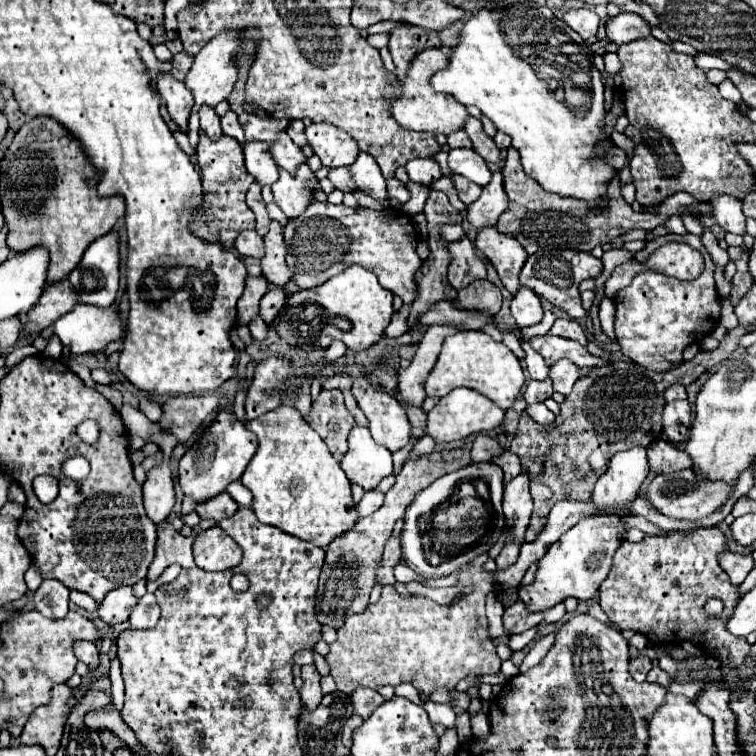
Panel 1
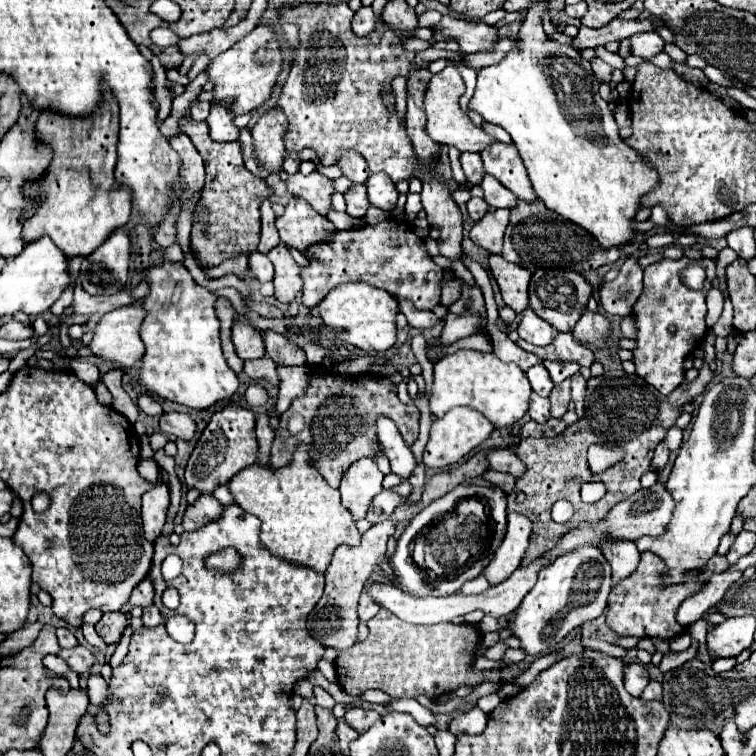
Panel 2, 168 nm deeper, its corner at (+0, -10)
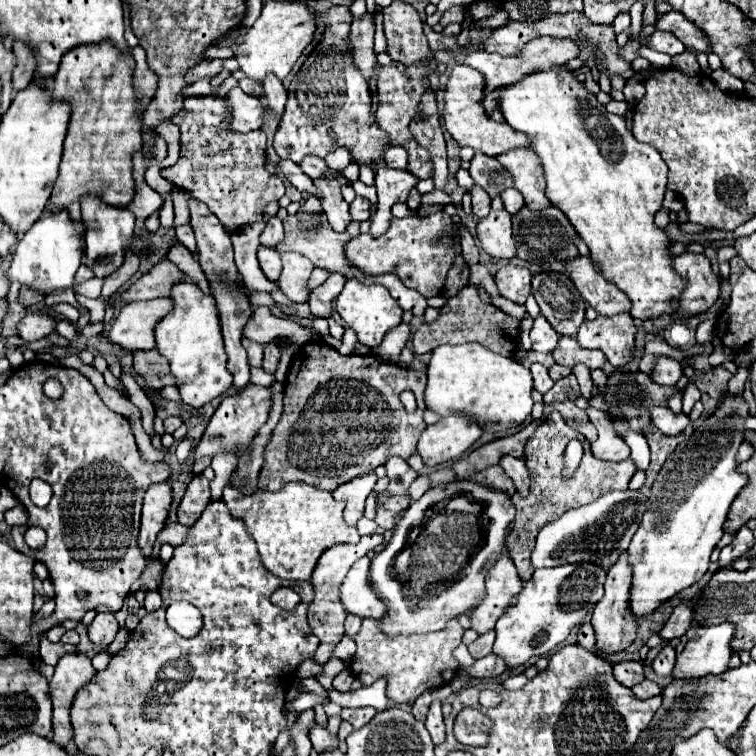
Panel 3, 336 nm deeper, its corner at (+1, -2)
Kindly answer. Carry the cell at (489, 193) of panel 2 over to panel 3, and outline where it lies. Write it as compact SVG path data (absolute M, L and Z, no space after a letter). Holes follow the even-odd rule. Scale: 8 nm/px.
M505 188L505 190L501 192L501 200L503 200L505 210L507 210L509 214L515 214L515 212L523 206L523 196L521 196L521 192L517 192L515 188Z

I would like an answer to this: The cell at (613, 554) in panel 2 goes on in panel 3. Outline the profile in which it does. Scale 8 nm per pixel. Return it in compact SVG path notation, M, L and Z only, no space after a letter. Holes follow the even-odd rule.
M625 550L617 558L617 562L609 568L607 580L605 580L605 596L597 602L597 606L593 610L591 624L593 624L595 636L597 636L597 648L599 648L597 654L599 656L619 652L635 640L637 624L635 624L631 610L629 610L629 590L631 590L631 564L629 564L629 552Z

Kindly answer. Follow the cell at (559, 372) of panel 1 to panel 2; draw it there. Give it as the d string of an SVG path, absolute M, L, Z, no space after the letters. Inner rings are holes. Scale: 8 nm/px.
M580 374L572 376L572 402L576 406L576 414L584 416L584 396L586 396L586 380Z

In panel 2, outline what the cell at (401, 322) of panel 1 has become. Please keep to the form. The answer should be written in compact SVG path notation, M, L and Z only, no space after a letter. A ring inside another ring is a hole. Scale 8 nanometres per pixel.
M384 220L376 226L336 232L328 244L310 248L310 266L302 268L302 304L312 310L324 296L344 282L366 282L394 296L408 298L416 308L434 308L440 302L440 282L444 270L432 262L426 244L414 230L400 220Z

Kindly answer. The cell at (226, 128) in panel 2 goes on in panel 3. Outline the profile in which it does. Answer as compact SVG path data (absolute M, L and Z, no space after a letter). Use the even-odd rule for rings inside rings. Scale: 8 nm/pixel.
M235 86L229 90L225 102L231 112L229 128L233 132L251 132L251 130L259 130L263 126L265 108L259 98L247 96L239 86Z

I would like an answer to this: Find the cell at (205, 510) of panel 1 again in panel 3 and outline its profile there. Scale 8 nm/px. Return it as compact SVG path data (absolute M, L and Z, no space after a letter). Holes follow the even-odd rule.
M197 476L191 480L191 484L185 490L185 496L179 504L177 516L179 522L185 526L195 524L195 520L199 520L203 508L211 502L211 490L209 490L209 480L205 476Z

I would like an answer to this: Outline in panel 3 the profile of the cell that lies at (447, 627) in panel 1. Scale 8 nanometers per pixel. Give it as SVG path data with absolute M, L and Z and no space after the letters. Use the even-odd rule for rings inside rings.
M365 618L359 634L355 636L357 652L351 660L367 660L367 654L395 654L399 658L393 658L393 662L383 668L385 674L381 678L387 680L386 693L395 704L403 704L409 700L417 700L423 692L441 688L449 684L459 670L459 662L453 656L453 650L461 644L463 628L457 622L457 618L451 618L443 630L417 634L417 636L389 636L383 630L379 630L381 620L379 618Z

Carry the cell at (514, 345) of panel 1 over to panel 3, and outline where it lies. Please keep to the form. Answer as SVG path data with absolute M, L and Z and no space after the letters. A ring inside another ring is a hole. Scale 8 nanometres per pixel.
M473 264L469 270L471 270L471 278L469 278L471 284L479 284L479 286L483 286L493 298L501 296L499 290L497 290L497 286L495 286L493 276L487 272L487 268L485 268L483 264Z

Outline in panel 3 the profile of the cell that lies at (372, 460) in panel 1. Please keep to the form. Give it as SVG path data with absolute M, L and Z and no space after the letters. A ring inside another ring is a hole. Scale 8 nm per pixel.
M367 472L361 476L355 476L353 480L341 484L333 496L335 500L343 500L345 502L345 522L349 526L355 526L355 522L363 516L365 510L365 500L367 496L373 492L377 482L375 472Z

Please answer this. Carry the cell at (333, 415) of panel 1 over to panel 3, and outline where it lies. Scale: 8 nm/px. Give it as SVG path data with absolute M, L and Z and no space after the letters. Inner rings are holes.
M311 342L317 346L301 346L291 362L287 380L285 380L285 406L279 424L273 430L265 446L265 464L259 472L259 486L263 490L279 490L291 480L307 482L311 486L333 492L339 484L375 470L379 464L387 462L387 456L409 458L415 452L417 440L425 430L423 412L423 392L427 384L427 374L419 370L401 370L391 362L383 362L377 356L341 356L335 348L325 342ZM403 390L413 390L417 398L417 412L407 414L399 402Z

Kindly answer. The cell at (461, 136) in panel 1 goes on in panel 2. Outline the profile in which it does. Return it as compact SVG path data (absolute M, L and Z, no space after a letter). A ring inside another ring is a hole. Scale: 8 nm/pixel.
M464 152L464 154L460 156L460 162L462 162L462 168L464 168L464 174L466 174L468 182L474 184L474 186L480 186L480 180L484 178L484 168L482 168L480 154Z

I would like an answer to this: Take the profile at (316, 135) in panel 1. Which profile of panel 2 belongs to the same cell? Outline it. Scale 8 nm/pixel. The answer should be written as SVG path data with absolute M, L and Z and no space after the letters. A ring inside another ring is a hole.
M348 150L348 152L344 152L344 156L342 156L342 160L338 162L338 166L342 168L342 172L344 172L344 176L348 176L354 184L364 184L364 180L368 178L368 166L366 166L366 160L364 158L360 158L356 152L352 152L352 150Z

